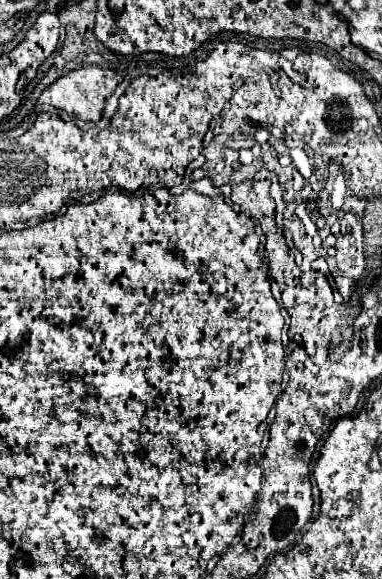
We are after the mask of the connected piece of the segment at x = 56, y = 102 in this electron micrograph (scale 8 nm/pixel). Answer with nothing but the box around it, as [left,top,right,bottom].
[38,65,122,121]

